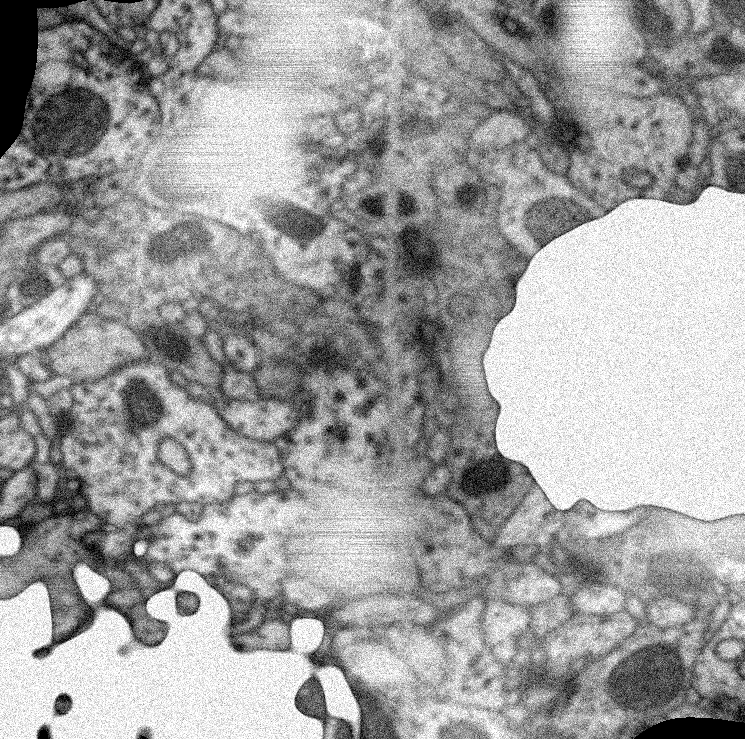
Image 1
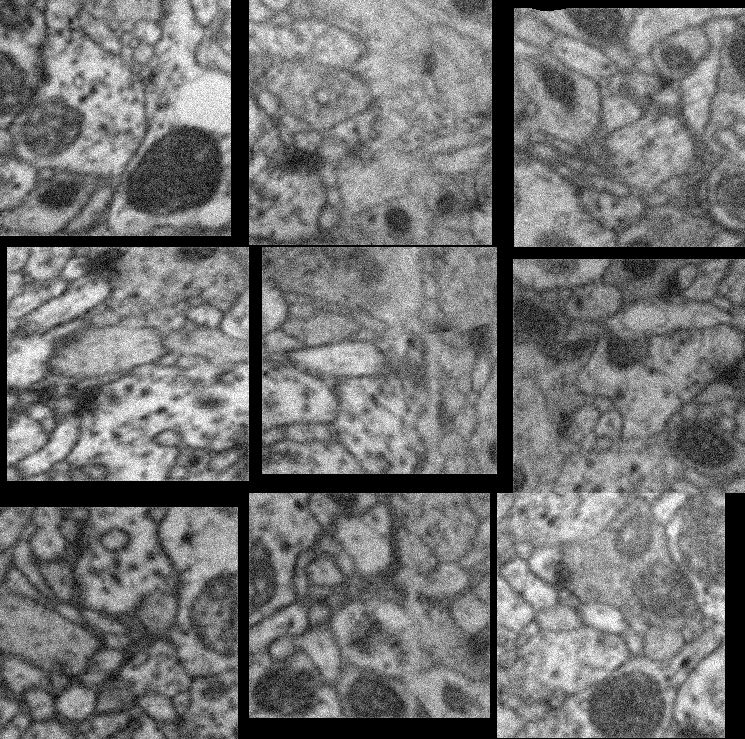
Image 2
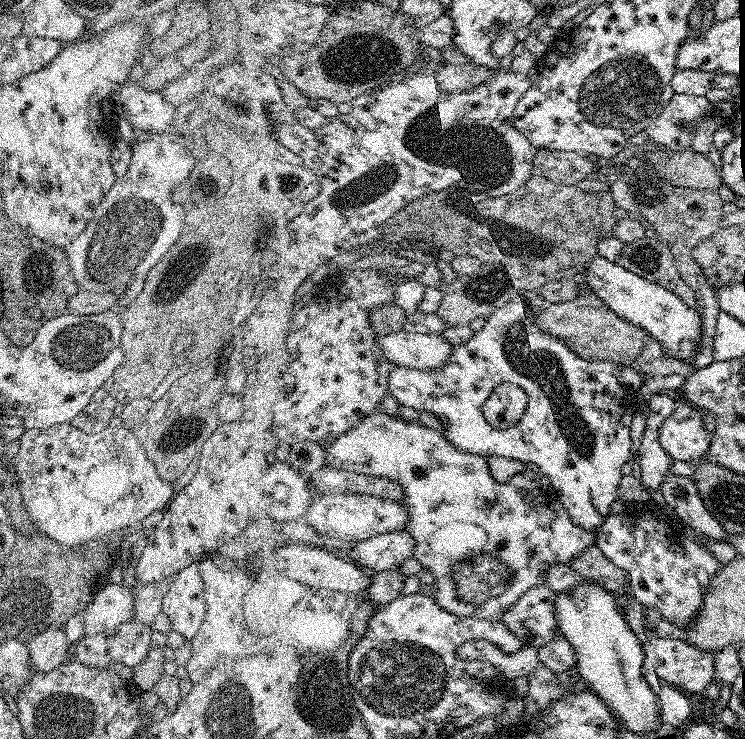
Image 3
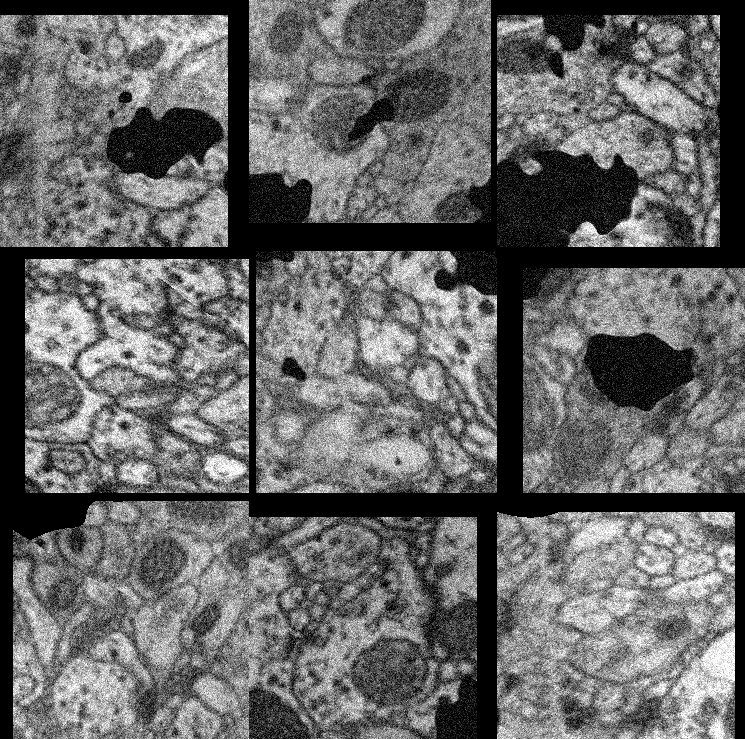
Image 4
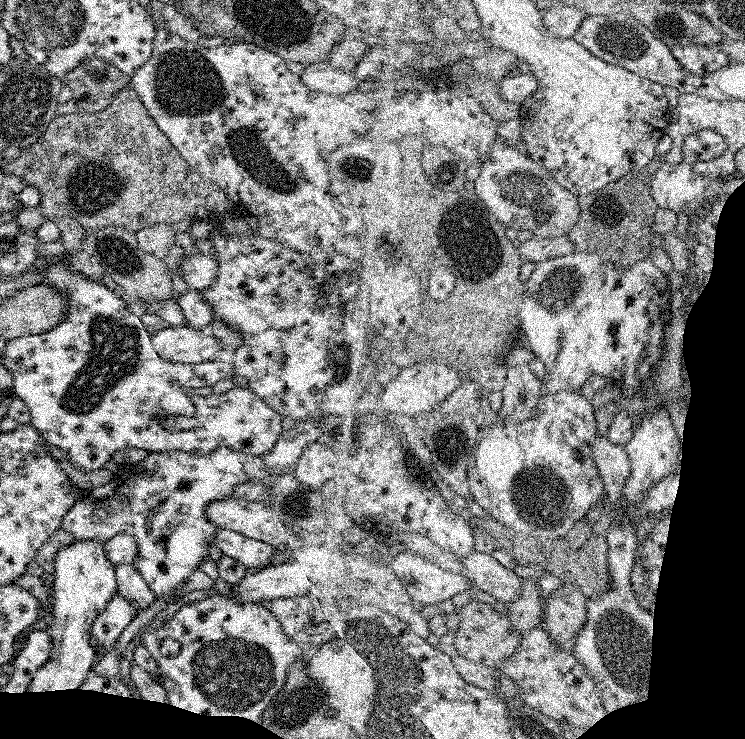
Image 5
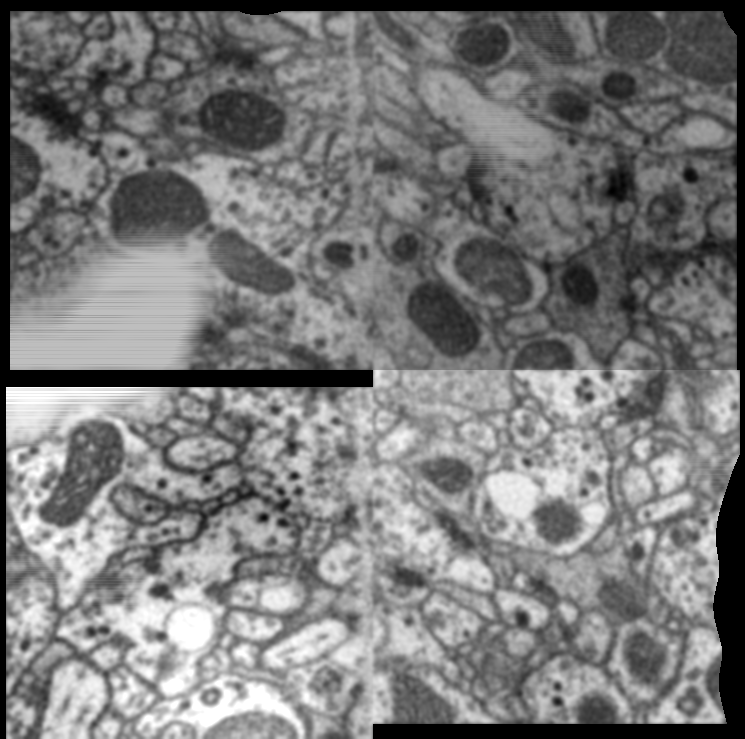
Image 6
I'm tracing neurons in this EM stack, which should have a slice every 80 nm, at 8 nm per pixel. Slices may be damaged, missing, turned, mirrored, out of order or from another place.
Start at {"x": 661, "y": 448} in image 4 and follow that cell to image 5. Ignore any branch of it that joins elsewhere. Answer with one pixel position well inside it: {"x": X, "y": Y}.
{"x": 481, "y": 568}

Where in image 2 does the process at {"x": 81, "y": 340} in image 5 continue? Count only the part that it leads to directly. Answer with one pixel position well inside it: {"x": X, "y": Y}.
{"x": 223, "y": 403}

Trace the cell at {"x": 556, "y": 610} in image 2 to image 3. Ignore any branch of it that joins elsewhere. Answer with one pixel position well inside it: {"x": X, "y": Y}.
{"x": 146, "y": 600}

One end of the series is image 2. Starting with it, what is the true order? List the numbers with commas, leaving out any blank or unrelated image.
2, 4, 1, 3, 6, 5

